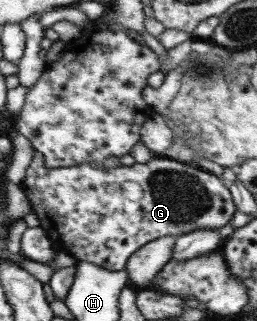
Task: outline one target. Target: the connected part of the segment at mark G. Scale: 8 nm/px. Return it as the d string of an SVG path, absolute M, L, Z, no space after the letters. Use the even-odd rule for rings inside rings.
M37 150L27 168L26 177L19 184L27 195L32 210L37 214L41 228L52 242L78 261L92 262L113 272L123 270L129 257L144 244L167 236L179 236L197 229L220 229L229 223L236 206L227 183L222 177L203 171L196 165L169 158L154 157L147 163L121 165L108 170L92 164L77 164L70 167L47 168L44 156ZM125 182L141 182L141 200L129 200L123 192Z

